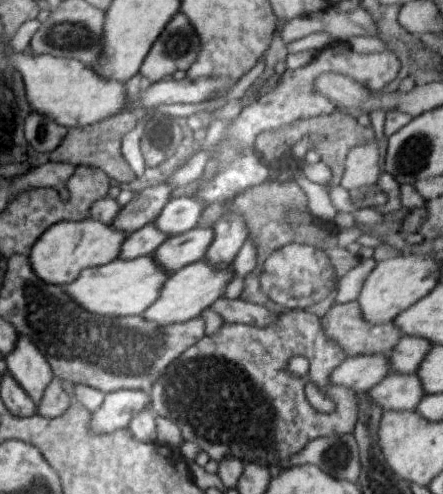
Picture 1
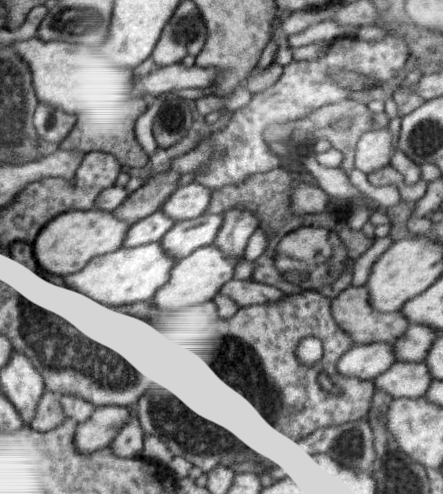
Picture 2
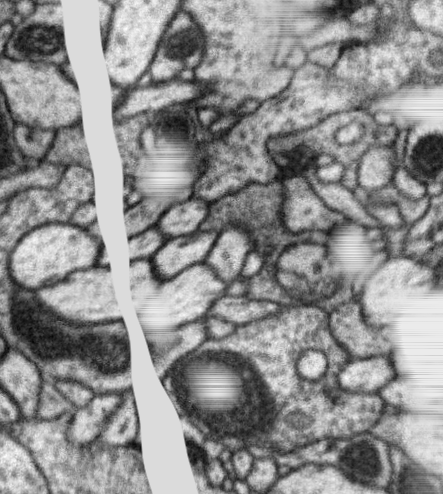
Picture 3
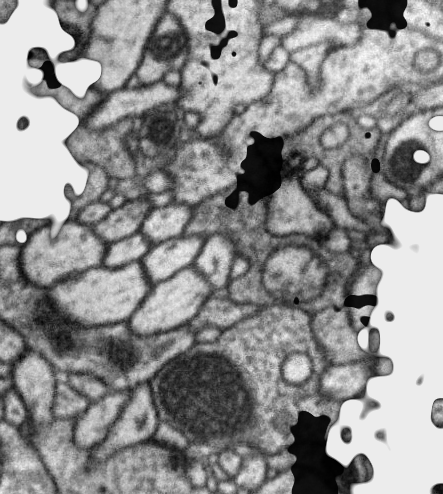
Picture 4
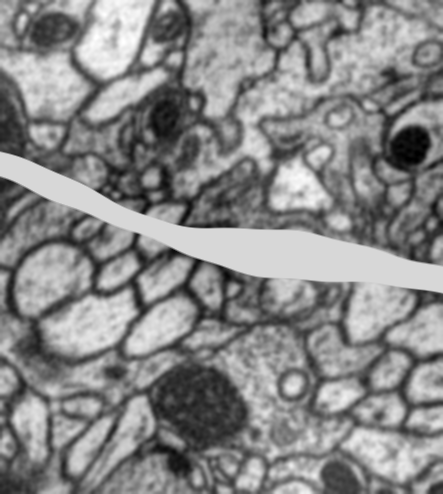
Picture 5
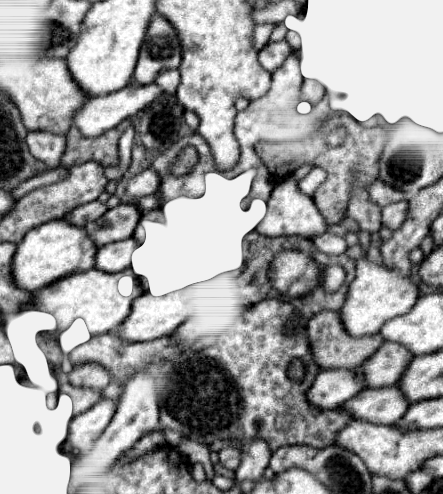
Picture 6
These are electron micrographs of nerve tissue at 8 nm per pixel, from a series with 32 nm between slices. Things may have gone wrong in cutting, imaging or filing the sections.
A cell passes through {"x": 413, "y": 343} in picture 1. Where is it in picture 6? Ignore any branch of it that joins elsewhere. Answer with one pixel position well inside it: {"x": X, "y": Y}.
{"x": 386, "y": 368}

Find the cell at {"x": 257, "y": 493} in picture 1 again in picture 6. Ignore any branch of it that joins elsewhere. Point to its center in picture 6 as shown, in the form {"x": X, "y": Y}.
{"x": 255, "y": 459}

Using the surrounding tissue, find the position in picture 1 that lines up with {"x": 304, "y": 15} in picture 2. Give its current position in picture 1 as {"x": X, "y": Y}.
{"x": 299, "y": 21}

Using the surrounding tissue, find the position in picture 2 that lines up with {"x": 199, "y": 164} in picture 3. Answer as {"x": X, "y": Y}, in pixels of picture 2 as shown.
{"x": 195, "y": 152}

